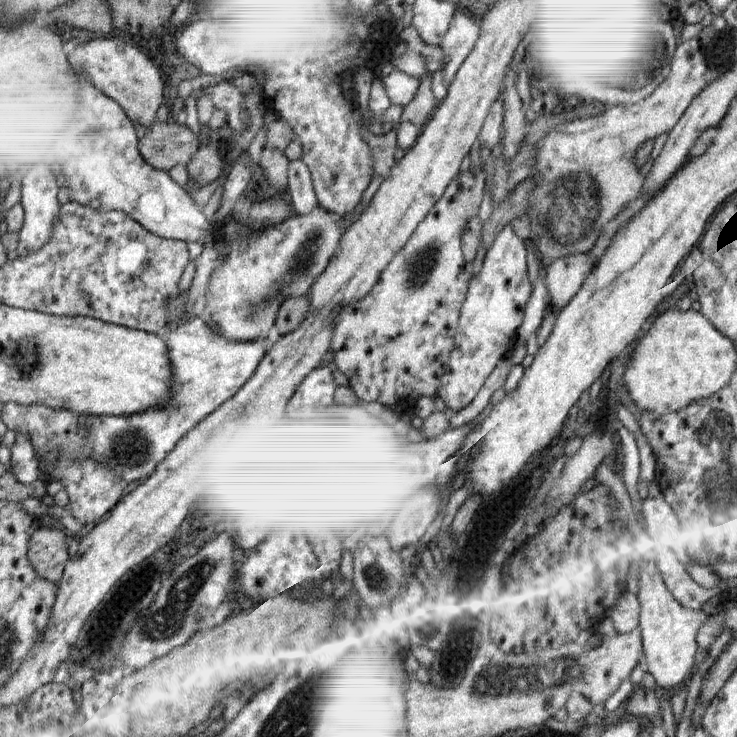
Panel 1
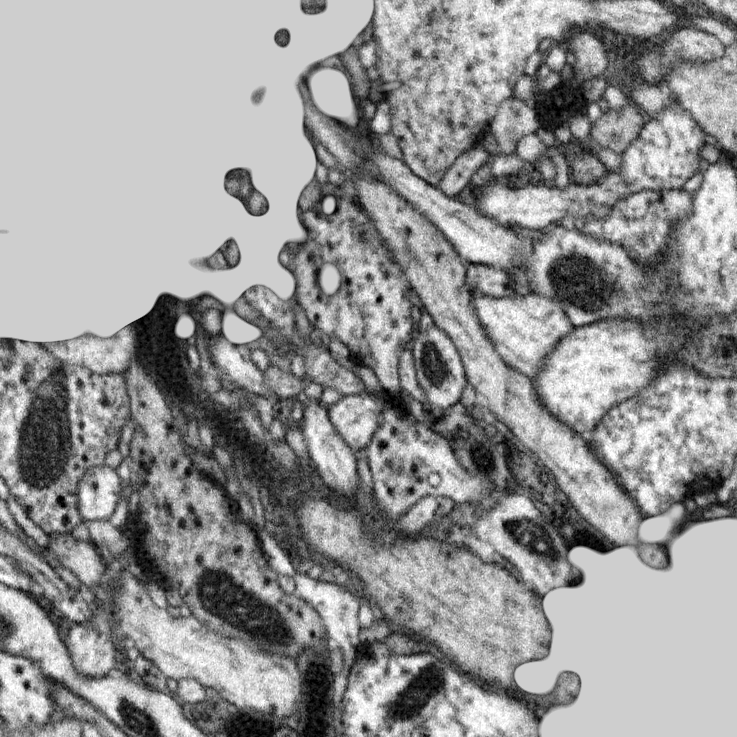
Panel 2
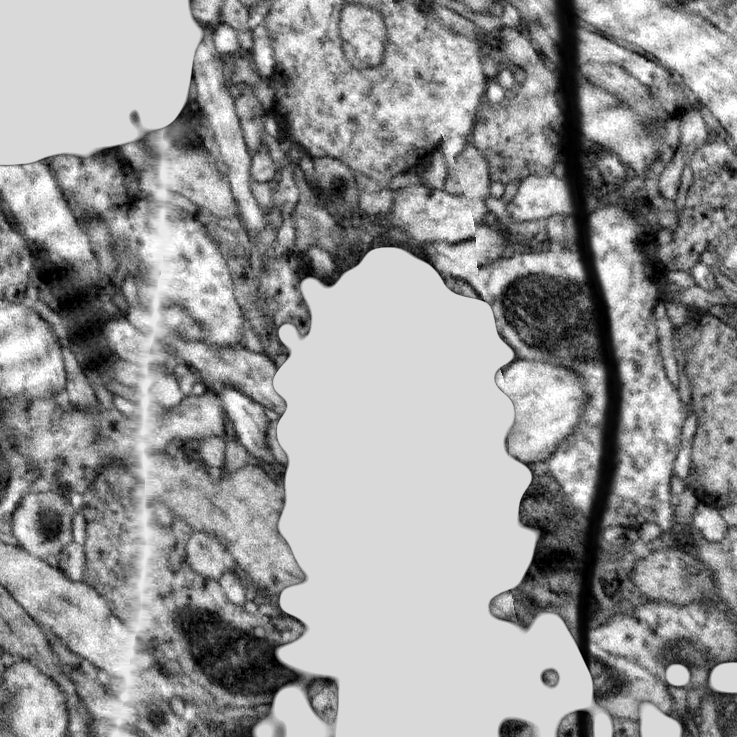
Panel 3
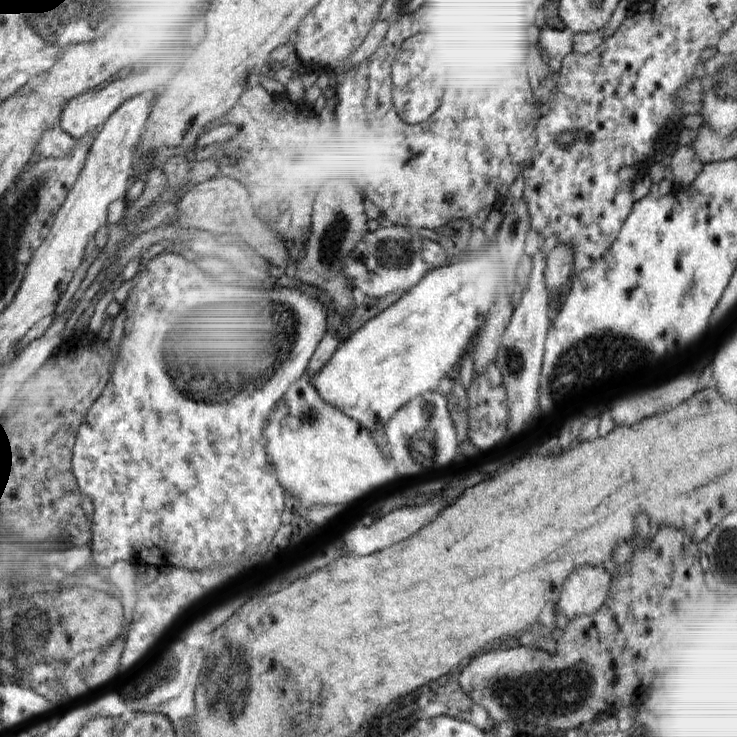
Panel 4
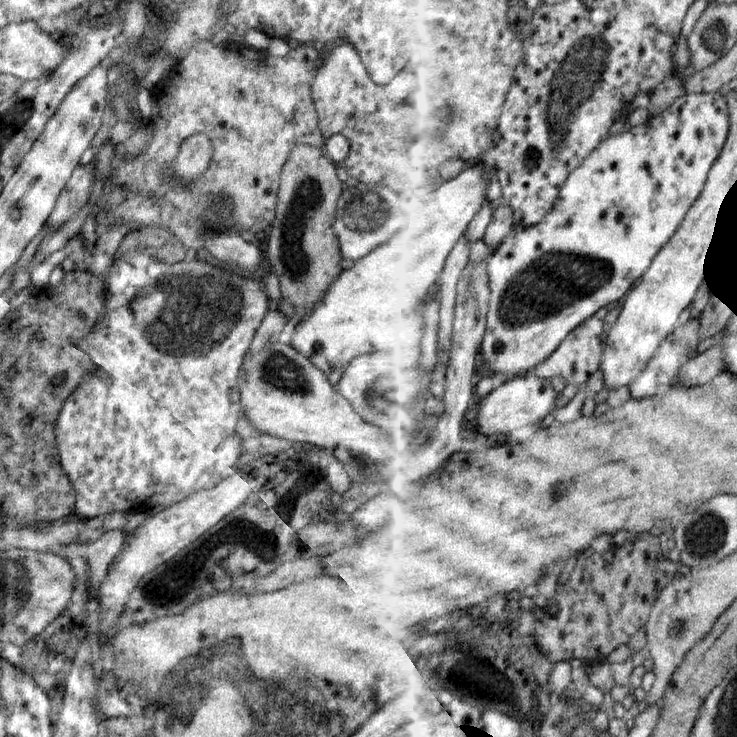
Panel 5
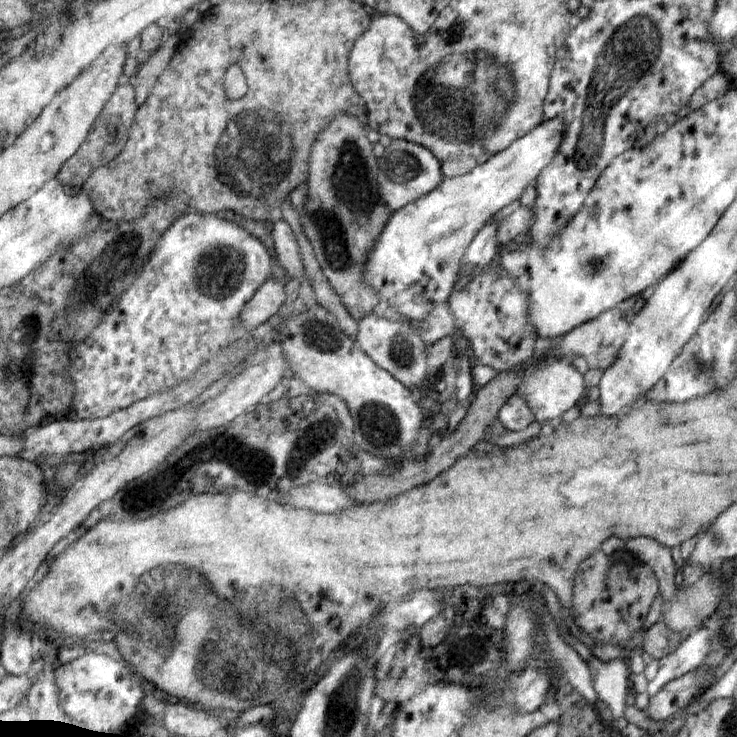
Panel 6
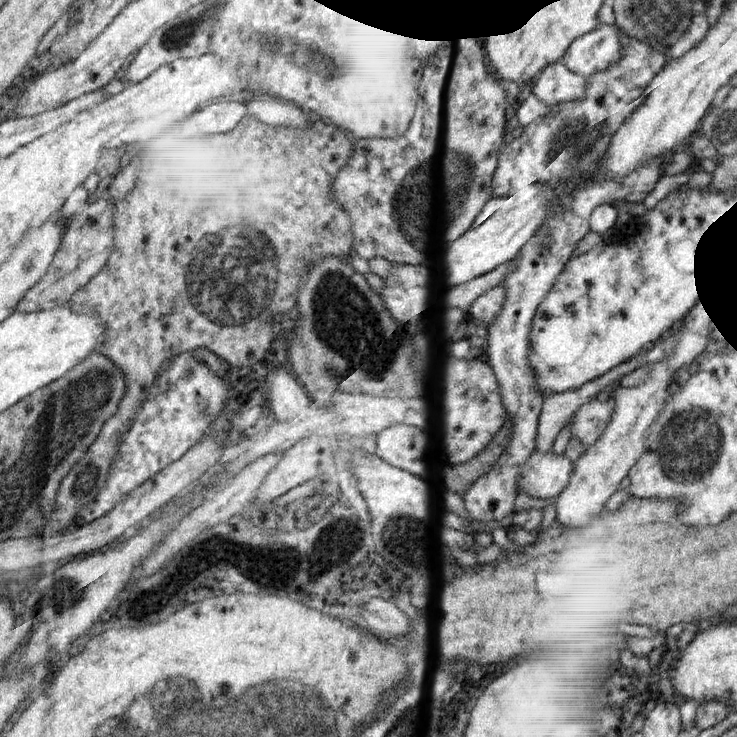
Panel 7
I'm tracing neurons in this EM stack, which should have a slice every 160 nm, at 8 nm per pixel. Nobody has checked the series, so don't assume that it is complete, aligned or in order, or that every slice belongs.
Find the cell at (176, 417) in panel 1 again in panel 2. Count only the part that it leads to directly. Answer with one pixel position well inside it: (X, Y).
(521, 329)

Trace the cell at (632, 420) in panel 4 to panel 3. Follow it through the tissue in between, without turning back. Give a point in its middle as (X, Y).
(199, 417)

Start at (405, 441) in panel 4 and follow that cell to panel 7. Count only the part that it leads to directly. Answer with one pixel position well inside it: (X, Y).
(411, 449)

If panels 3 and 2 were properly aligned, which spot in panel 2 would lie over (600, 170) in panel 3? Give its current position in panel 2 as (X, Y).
(686, 146)

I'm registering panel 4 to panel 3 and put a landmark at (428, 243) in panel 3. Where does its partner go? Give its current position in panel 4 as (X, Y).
(360, 289)

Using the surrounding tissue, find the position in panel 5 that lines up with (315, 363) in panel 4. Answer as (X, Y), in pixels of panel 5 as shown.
(267, 321)

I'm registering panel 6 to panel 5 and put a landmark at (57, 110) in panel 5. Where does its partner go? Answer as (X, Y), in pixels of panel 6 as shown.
(86, 43)

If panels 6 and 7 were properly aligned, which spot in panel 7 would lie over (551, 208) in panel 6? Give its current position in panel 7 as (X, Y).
(494, 295)

